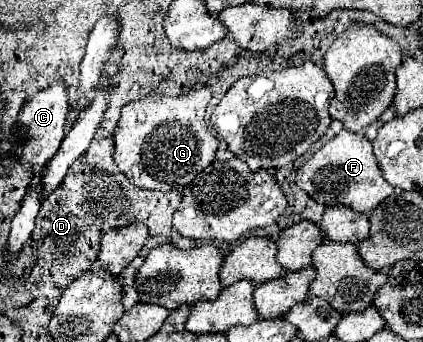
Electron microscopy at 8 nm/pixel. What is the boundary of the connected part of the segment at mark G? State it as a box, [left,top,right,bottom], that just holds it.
[114,86,218,190]

